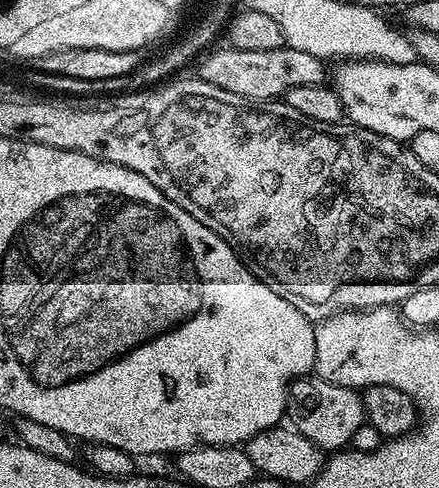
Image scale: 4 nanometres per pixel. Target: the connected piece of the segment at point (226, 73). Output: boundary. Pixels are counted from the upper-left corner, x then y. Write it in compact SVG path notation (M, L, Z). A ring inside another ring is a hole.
M230 46L222 47L208 51L198 61L197 76L213 86L221 86L221 90L229 90L229 94L241 94L241 98L250 100L277 100L286 97L293 86L324 83L324 61L318 60L313 54L305 54L305 50L293 50L286 46L277 50L237 50Z

